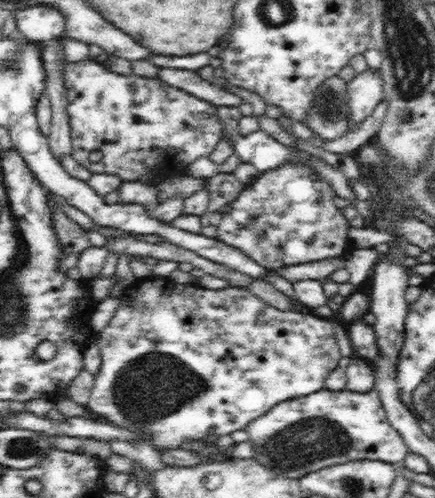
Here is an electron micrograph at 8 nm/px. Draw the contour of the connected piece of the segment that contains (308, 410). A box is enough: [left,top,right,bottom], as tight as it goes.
[244,388,410,479]

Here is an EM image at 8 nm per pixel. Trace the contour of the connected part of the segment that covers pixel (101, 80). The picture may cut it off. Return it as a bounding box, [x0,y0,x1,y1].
[64,60,228,181]

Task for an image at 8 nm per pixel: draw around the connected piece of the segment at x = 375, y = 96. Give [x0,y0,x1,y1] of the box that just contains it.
[347,69,384,129]

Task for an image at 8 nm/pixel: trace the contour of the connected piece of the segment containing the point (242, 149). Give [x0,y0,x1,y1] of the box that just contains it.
[230,129,306,173]

